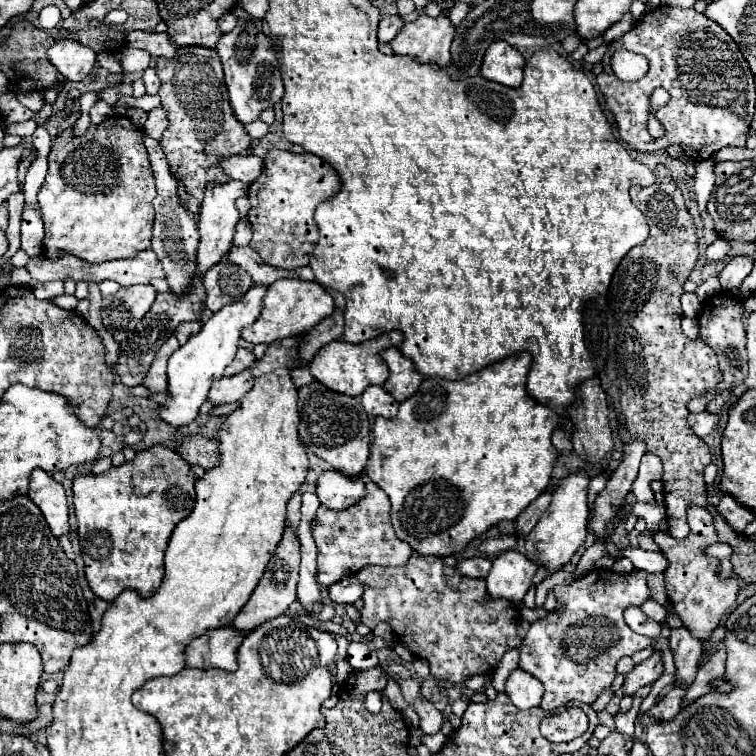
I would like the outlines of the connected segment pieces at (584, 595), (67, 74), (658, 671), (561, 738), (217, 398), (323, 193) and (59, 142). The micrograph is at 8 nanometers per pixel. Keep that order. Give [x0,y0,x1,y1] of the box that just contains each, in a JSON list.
[[520,568,652,710],[46,38,96,80],[622,652,664,696],[540,708,588,742],[208,368,254,404],[248,150,340,270],[38,116,156,264]]

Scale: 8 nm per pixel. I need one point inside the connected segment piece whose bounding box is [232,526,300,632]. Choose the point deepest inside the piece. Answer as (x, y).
(276, 591)

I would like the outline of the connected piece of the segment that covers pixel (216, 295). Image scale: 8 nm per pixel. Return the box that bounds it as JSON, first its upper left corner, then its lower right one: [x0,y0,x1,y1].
[202,258,252,312]

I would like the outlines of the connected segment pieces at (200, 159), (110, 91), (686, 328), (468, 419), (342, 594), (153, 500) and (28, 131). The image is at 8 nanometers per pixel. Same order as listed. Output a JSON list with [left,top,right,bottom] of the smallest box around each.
[[156,46,252,214],[98,82,132,106],[682,318,698,340],[366,352,562,556],[330,576,364,604],[74,446,196,600],[8,122,36,138]]

